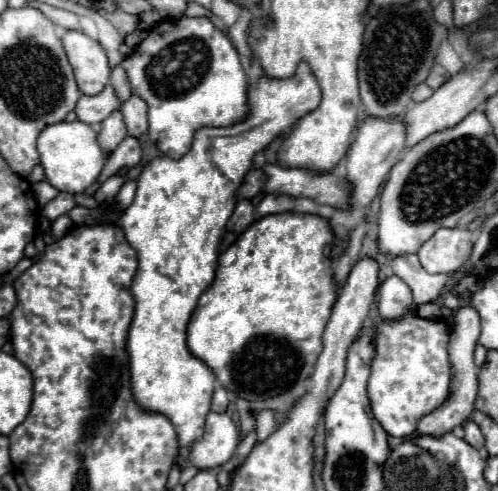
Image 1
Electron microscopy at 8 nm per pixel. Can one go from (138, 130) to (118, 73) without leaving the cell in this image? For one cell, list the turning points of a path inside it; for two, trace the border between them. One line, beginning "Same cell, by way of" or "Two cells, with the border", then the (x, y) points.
Two cells, with the border (120, 105), (123, 105), (123, 102), (128, 101), (128, 99), (132, 96), (132, 93)

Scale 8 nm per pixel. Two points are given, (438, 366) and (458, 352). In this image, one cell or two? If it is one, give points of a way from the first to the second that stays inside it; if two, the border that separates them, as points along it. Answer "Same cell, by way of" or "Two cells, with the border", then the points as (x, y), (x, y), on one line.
Two cells, with the border (416, 435), (418, 419), (441, 406), (449, 397), (451, 367), (447, 348), (452, 327)

